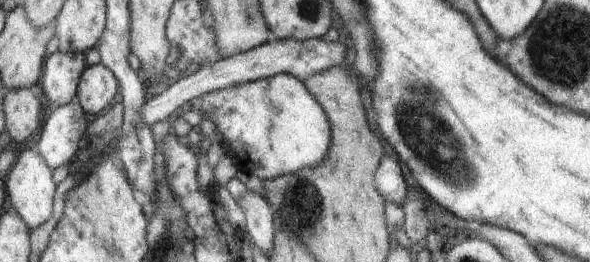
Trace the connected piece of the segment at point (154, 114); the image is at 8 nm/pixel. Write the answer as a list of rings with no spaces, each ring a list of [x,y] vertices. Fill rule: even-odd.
[[[271,38],[266,43],[258,45],[249,51],[233,54],[215,63],[206,63],[194,74],[178,79],[175,84],[162,92],[161,95],[148,95],[142,107],[141,119],[145,125],[166,121],[170,114],[179,109],[182,104],[192,100],[192,98],[198,98],[198,96],[201,97],[206,93],[234,85],[270,78],[280,73],[295,76],[304,82],[315,72],[341,66],[344,54],[346,54],[346,47],[343,40],[332,42],[323,38],[311,38],[303,41]]]

